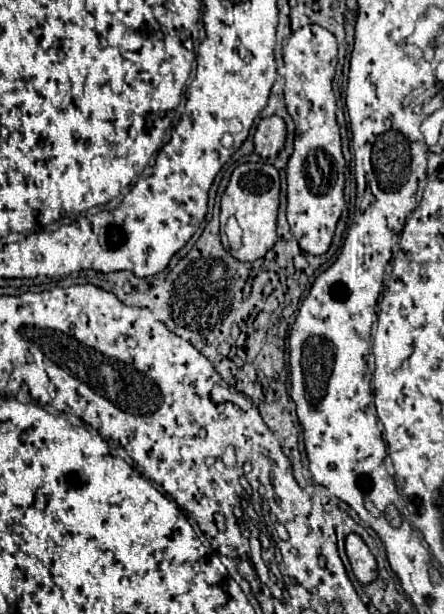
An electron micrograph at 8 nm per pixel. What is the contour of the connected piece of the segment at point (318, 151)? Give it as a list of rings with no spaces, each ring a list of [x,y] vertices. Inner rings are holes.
[[[306,25],[290,35],[284,45],[286,89],[284,99],[288,113],[296,121],[294,153],[288,161],[288,223],[300,249],[308,255],[324,255],[330,249],[338,219],[344,209],[344,157],[340,149],[340,129],[336,123],[336,97],[332,93],[332,79],[336,71],[336,37],[320,25]]]

